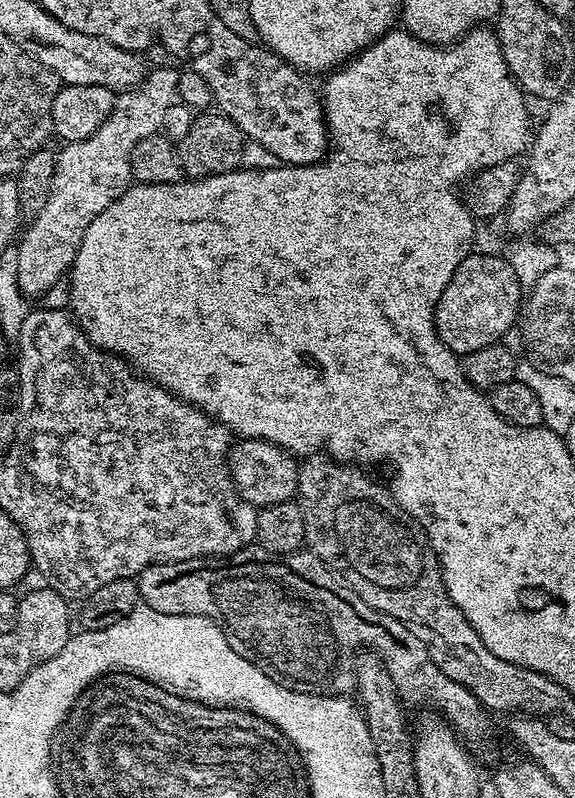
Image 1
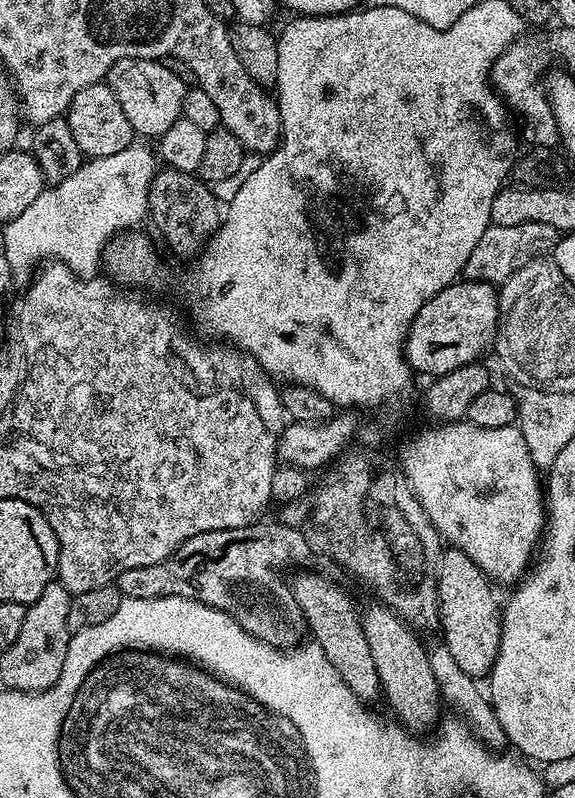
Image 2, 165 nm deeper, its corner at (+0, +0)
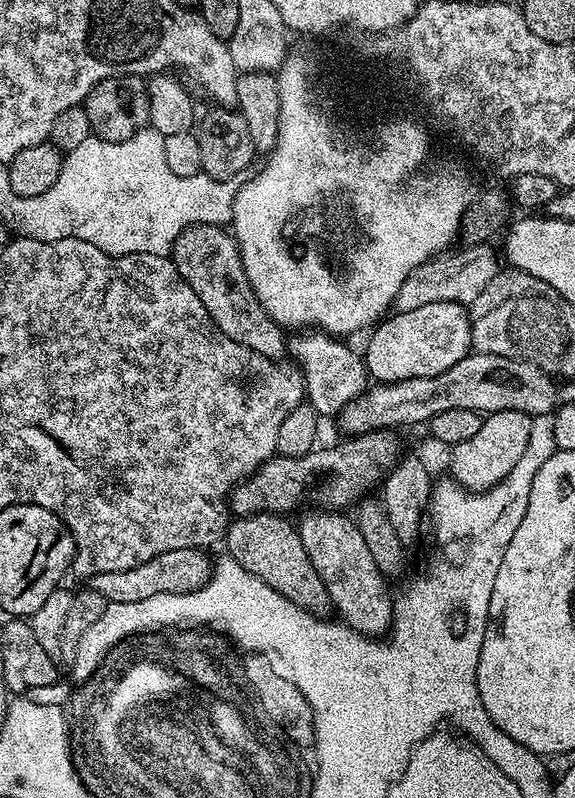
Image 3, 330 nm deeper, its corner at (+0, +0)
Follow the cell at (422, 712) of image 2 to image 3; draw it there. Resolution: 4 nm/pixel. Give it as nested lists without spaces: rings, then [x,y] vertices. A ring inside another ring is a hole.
[[[316,510],[313,516],[304,516],[298,520],[302,546],[306,546],[306,554],[310,554],[310,562],[314,562],[314,570],[318,570],[318,578],[322,578],[322,586],[326,586],[326,594],[331,607],[337,608],[339,619],[364,636],[383,637],[392,626],[393,593],[388,593],[389,581],[384,573],[378,570],[370,549],[366,546],[366,538],[362,538],[362,530],[358,530],[355,519],[351,515],[341,514],[336,510]]]

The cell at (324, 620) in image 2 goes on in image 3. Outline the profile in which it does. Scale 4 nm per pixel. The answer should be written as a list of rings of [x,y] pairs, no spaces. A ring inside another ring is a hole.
[[[274,512],[233,519],[226,533],[227,555],[232,556],[238,566],[250,570],[254,578],[262,578],[270,590],[278,590],[282,598],[294,602],[294,606],[302,606],[307,612],[323,613],[323,608],[327,609],[330,604],[326,586],[322,586],[318,570],[314,570],[314,562],[310,562],[310,554],[306,554],[306,546],[302,546],[299,527],[288,520],[291,519],[287,515]]]

